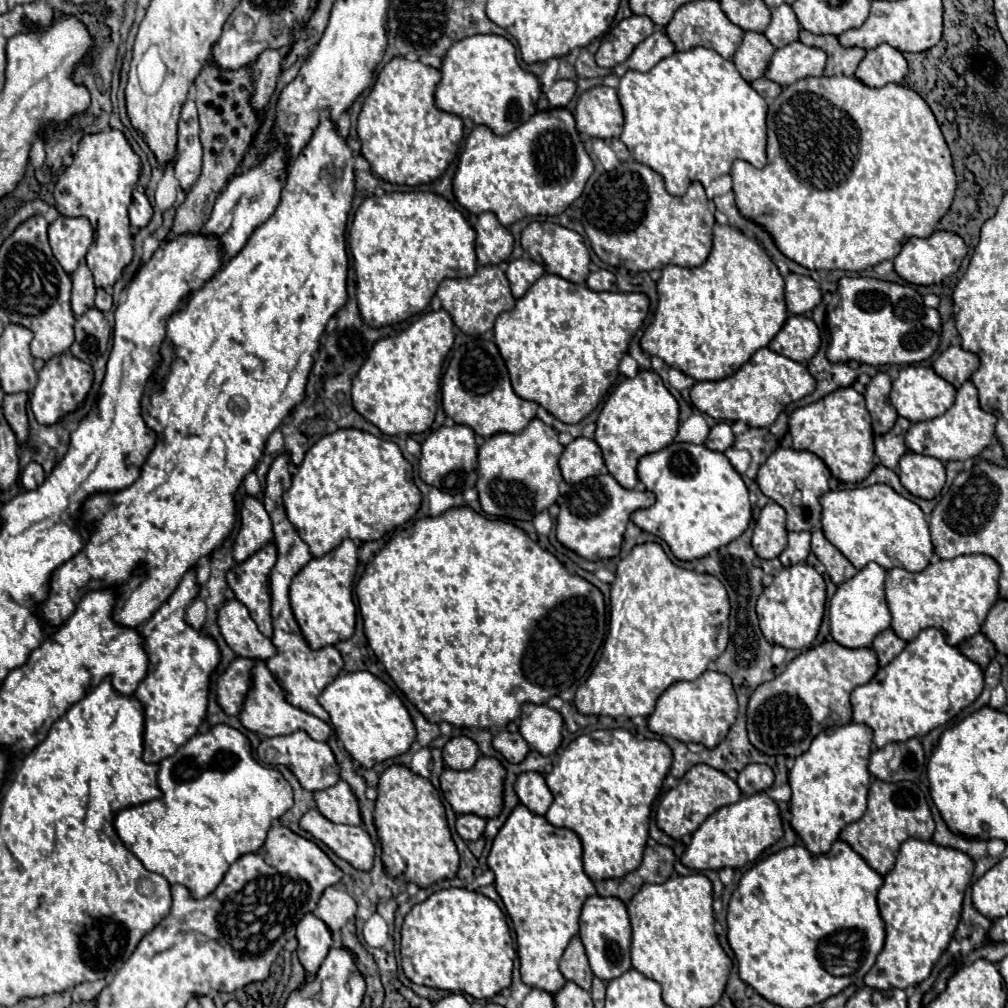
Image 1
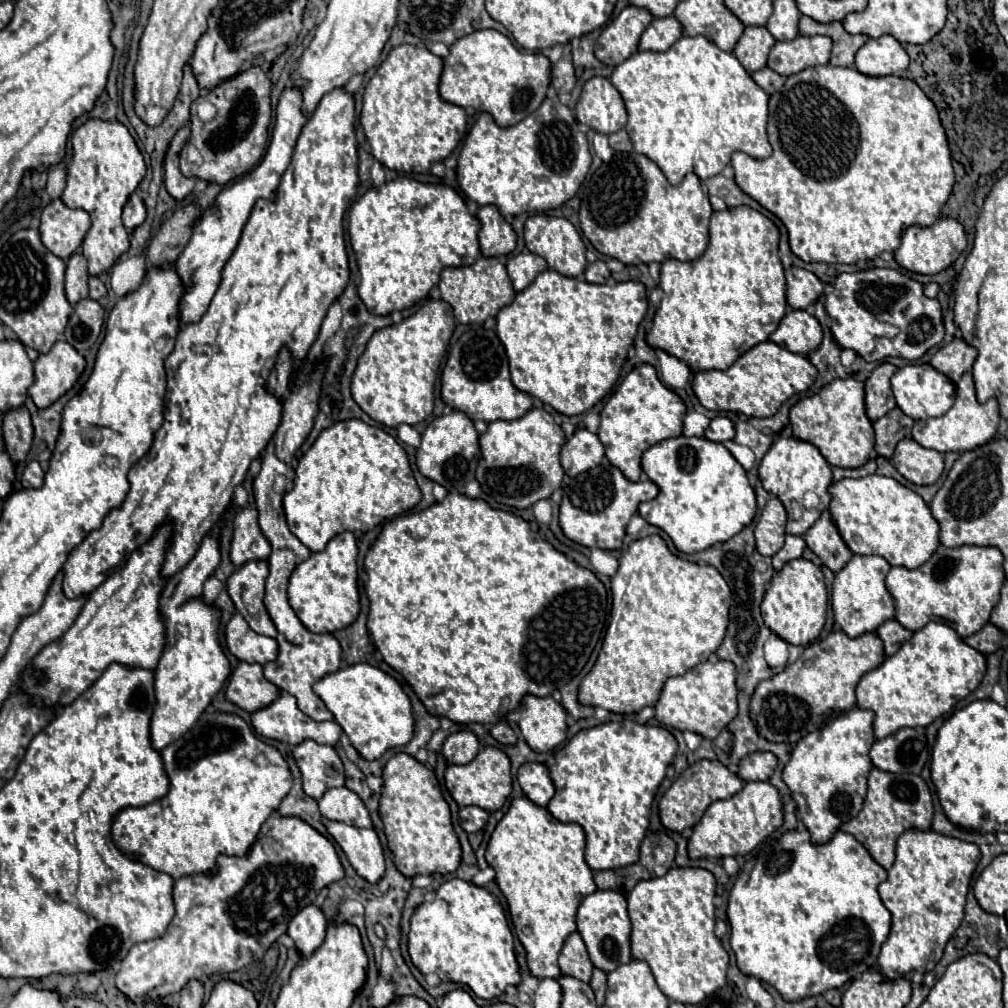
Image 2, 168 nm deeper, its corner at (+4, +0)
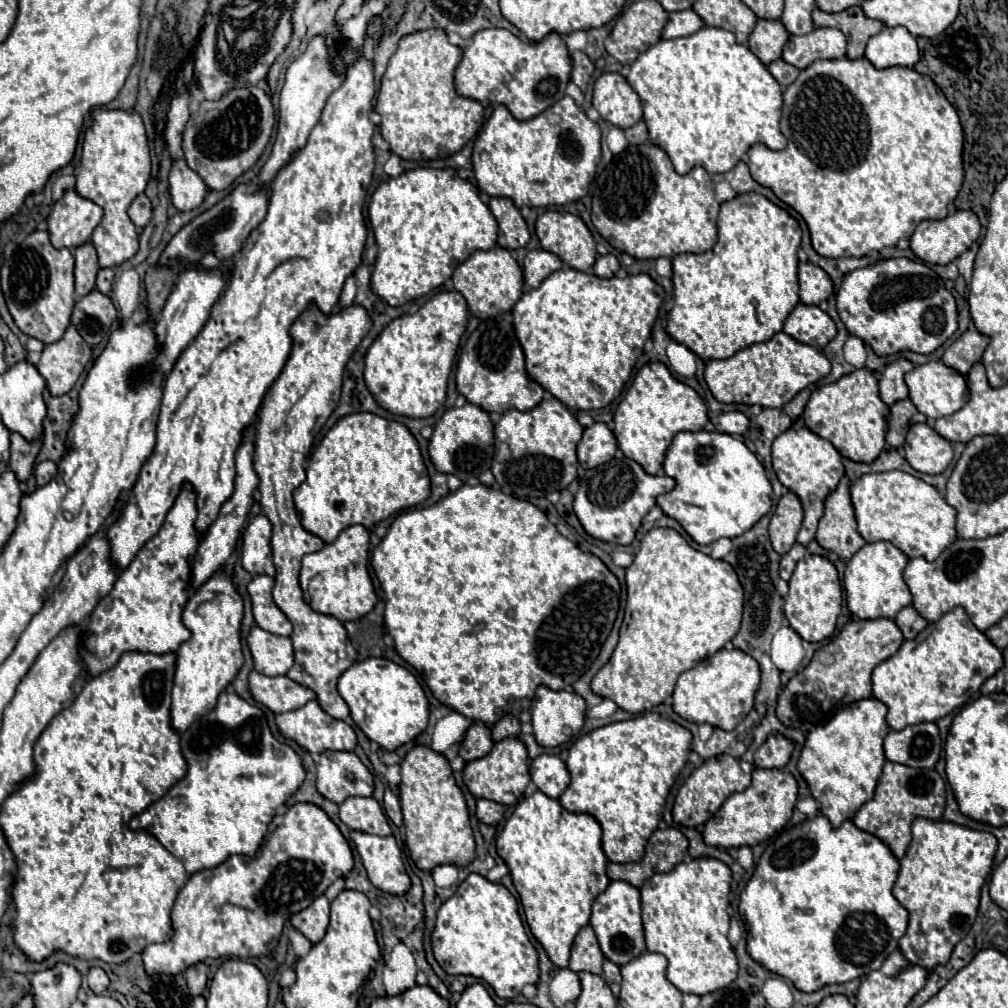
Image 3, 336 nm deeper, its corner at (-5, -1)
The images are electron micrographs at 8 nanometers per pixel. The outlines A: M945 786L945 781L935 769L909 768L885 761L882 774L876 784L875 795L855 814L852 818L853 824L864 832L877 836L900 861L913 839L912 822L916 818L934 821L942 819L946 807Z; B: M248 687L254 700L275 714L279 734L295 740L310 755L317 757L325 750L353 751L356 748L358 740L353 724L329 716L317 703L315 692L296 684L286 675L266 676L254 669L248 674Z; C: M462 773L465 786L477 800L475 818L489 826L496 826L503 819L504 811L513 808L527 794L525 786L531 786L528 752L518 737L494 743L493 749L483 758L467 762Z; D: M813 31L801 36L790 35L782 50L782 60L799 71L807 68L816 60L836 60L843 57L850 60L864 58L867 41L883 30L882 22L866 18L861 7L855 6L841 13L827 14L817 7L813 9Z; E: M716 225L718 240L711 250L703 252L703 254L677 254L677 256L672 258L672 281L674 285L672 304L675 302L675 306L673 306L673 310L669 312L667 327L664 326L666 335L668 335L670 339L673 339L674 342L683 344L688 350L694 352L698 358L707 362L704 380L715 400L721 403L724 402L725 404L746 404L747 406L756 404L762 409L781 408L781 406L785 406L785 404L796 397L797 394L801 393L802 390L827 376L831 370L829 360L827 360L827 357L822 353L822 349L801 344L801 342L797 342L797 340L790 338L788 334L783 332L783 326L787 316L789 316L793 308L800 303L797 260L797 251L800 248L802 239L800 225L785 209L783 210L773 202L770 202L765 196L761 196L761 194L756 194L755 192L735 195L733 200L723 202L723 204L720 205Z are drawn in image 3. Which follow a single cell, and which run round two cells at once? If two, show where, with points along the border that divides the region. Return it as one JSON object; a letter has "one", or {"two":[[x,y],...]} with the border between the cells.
{"A":"one","B":{"two":[[315,699],[295,708],[275,715]]},"C":{"two":[[477,801],[481,798],[490,799],[501,803],[506,808]]},"D":{"two":[[814,27],[830,26],[838,29],[846,39],[846,56]]},"E":{"two":[[782,331],[775,333],[765,341],[743,347],[729,357],[710,359],[707,362]]}}

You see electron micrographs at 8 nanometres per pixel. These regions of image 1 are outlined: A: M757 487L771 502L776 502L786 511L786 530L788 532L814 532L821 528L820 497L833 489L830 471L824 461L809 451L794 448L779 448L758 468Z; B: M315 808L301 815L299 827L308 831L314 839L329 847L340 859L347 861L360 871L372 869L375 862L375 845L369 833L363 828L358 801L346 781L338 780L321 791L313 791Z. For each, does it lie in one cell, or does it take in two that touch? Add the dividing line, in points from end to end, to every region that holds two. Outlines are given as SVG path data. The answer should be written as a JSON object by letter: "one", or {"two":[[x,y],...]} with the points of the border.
{"A":"one","B":{"two":[[315,808],[333,822],[362,826]]}}

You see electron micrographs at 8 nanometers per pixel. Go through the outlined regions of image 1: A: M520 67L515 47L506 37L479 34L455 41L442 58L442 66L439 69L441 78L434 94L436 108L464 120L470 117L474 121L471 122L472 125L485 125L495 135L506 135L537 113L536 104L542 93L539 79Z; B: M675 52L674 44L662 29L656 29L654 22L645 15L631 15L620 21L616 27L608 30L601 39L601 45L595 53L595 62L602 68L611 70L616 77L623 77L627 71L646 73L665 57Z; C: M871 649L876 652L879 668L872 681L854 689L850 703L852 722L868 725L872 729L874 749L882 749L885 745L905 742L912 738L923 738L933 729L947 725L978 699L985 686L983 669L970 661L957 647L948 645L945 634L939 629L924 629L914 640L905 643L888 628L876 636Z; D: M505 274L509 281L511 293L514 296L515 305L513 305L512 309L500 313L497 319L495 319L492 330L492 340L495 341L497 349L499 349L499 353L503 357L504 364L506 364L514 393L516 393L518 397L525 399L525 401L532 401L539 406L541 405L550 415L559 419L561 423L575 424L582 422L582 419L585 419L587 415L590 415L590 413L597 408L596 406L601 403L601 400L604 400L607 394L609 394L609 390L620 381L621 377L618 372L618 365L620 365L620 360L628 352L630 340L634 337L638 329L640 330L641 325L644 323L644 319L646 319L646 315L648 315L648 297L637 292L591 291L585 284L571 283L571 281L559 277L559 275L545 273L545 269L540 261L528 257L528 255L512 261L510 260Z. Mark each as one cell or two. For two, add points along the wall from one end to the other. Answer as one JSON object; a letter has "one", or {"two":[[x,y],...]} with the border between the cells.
{"A":"one","B":{"two":[[656,29],[644,38],[626,58],[616,64],[612,70]]},"C":{"two":[[906,643],[892,660],[879,668]]},"D":{"two":[[545,273],[522,296],[515,300]]}}

